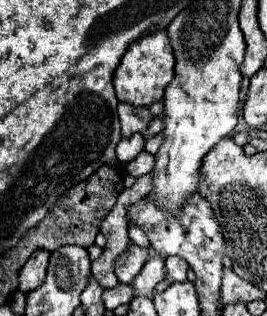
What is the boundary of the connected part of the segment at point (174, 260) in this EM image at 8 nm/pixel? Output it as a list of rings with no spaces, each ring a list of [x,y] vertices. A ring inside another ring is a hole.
[[[166,257],[166,273],[170,275],[170,281],[186,281],[188,263],[180,257]]]

